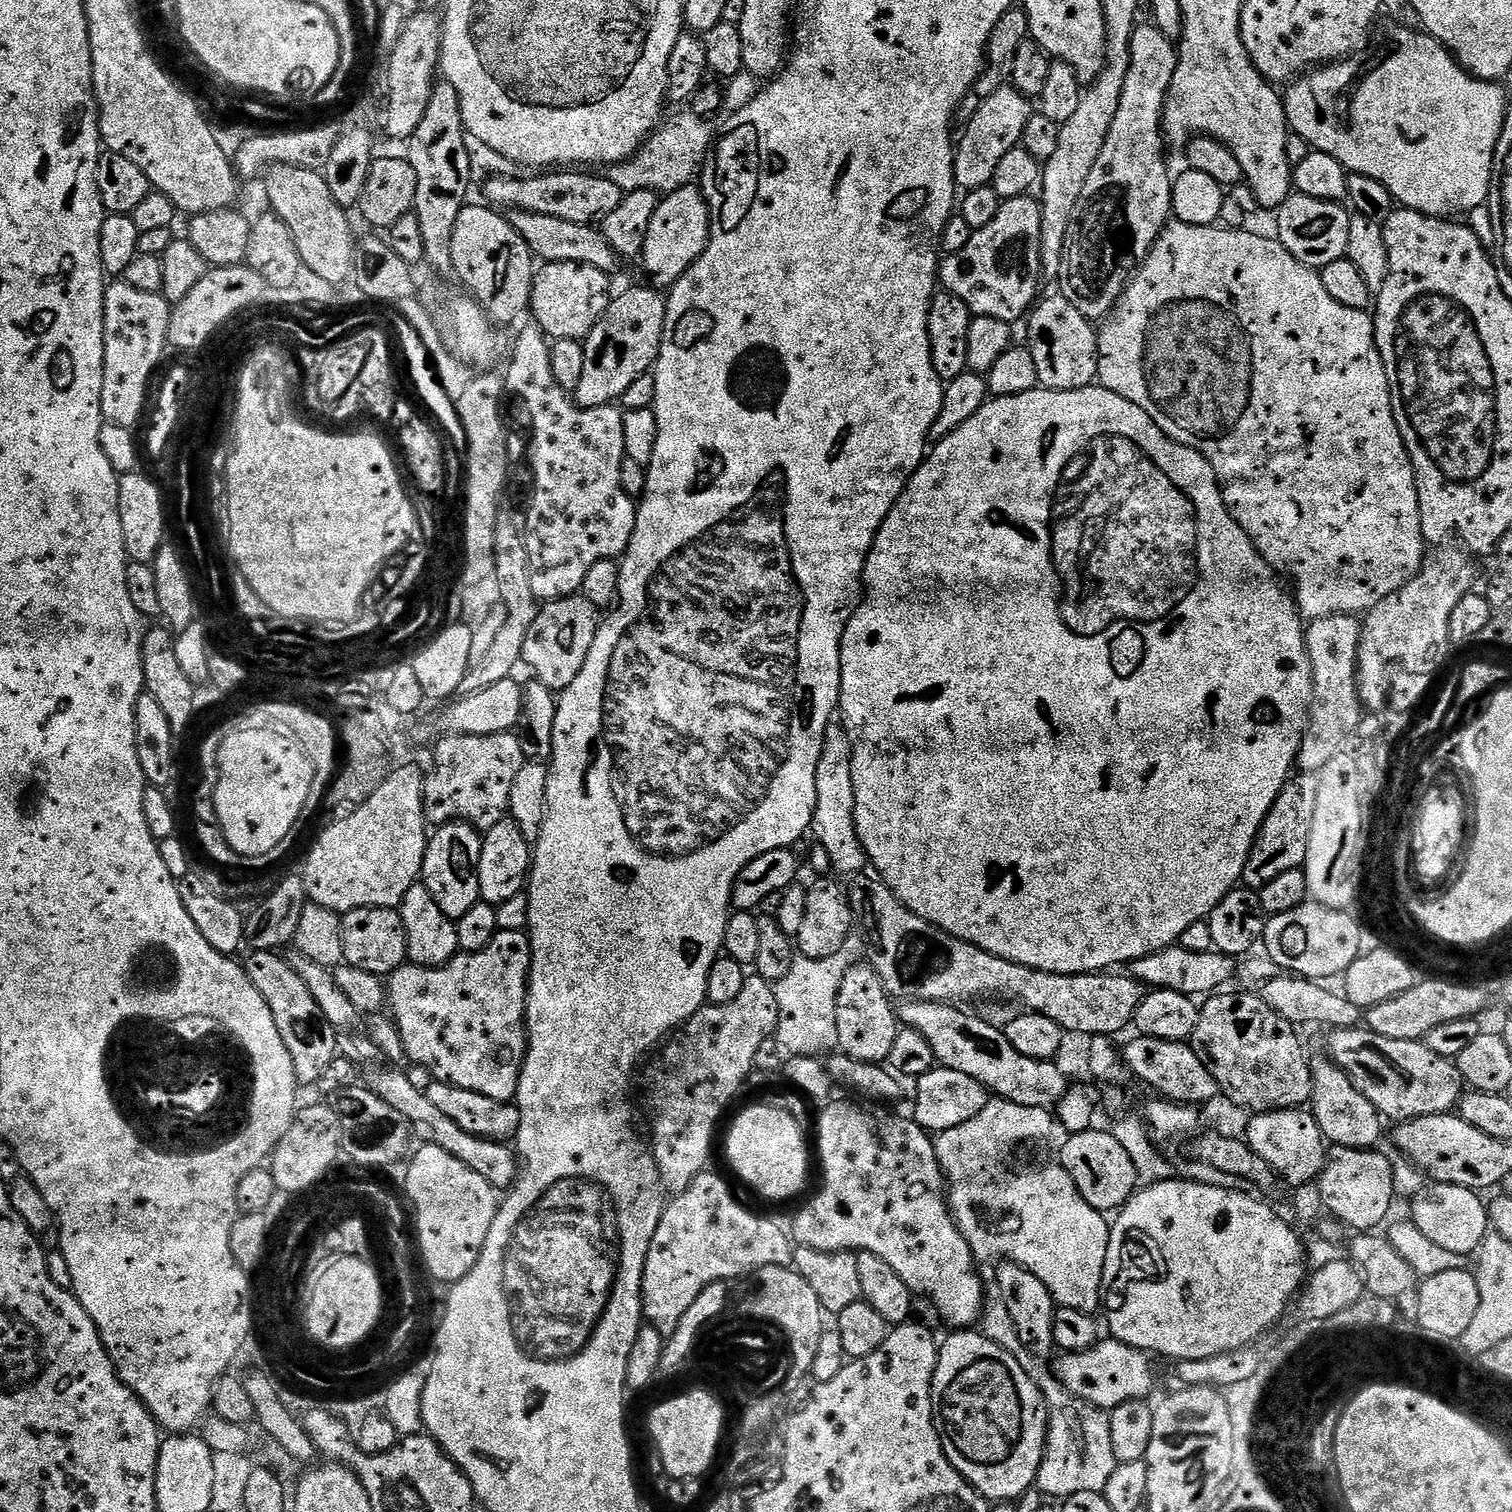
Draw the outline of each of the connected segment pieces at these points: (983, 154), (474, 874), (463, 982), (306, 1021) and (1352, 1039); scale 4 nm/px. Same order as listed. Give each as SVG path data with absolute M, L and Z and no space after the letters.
M1005 86L994 90L994 94L983 97L980 105L972 112L964 133L959 133L954 151L954 178L960 190L969 188L987 188L994 178L994 166L1009 150L1021 147L1026 130L1026 122L1034 114L1034 104L1029 97L1022 95L1018 89Z
M442 824L428 837L428 849L420 875L426 890L434 894L434 902L442 906L442 914L446 914L451 920L460 920L462 914L470 910L470 906L481 903L478 858L482 858L482 836L470 824Z
M527 931L496 933L496 937L486 946L486 950L460 952L449 964L442 968L423 968L411 962L405 962L395 968L387 977L388 1004L396 1018L396 1028L400 1031L400 1040L404 1043L404 1052L412 1064L430 1070L433 1081L453 1084L462 1090L474 1090L474 1094L486 1094L486 1098L515 1101L520 1075L524 1069L524 1059L528 1057L528 979L532 974L532 941Z
M252 950L248 954L248 961L242 964L243 970L258 994L262 994L266 1006L270 1006L270 1014L274 1014L274 1026L278 1026L278 1034L282 1034L286 1050L290 1050L297 1081L301 1085L319 1085L326 1066L330 1066L338 1055L335 1044L338 1030L326 1018L326 1014L322 1014L314 994L306 988L306 982L292 969L285 957L283 960L275 951Z
M1367 1026L1337 1028L1331 1035L1327 1055L1376 1107L1381 1117L1403 1122L1424 1115L1451 1113L1466 1091L1455 1063L1442 1058L1442 1054L1434 1054L1427 1042L1382 1038L1382 1034L1374 1034Z

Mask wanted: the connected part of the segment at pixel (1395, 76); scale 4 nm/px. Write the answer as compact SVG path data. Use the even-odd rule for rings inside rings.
M1400 28L1388 36L1388 41L1377 52L1349 56L1347 60L1337 60L1331 64L1317 66L1291 81L1283 93L1284 113L1288 119L1288 127L1295 135L1306 138L1313 150L1322 154L1330 154L1330 158L1338 158L1342 166L1351 174L1366 174L1366 178L1375 178L1382 182L1386 190L1390 190L1393 201L1399 207L1418 210L1427 216L1441 218L1460 218L1463 212L1472 212L1475 208L1483 209L1488 203L1488 193L1492 190L1492 163L1496 157L1496 147L1504 129L1504 117L1509 115L1509 93L1499 83L1491 80L1478 80L1458 63L1456 57L1423 30L1411 32L1408 28Z

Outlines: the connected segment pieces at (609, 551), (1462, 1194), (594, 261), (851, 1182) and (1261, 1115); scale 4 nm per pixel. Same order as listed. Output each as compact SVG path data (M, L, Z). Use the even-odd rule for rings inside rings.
M537 326L524 328L512 348L512 365L506 375L509 393L520 396L532 415L532 472L536 475L536 489L532 505L526 508L526 546L530 554L530 582L541 602L561 600L577 595L583 589L586 574L594 562L623 557L636 525L637 501L622 490L622 462L626 459L622 439L624 412L607 404L601 408L581 408L554 378L551 359L546 358L546 335Z
M1432 1182L1420 1188L1418 1194L1411 1197L1410 1220L1426 1238L1432 1239L1438 1246L1443 1246L1459 1256L1470 1256L1479 1249L1490 1230L1490 1212L1480 1198L1481 1195L1475 1190Z
M519 210L509 211L506 219L514 226L514 230L518 230L518 234L526 242L526 246L537 261L549 264L578 262L598 266L598 270L609 274L615 273L618 257L610 246L610 242L606 242L604 233L599 227L582 222L565 222L563 218L554 218L550 214L536 214Z
M836 1100L823 1105L824 1113L820 1116L820 1121L816 1124L816 1136L820 1139L820 1164L824 1167L824 1189L801 1210L796 1216L796 1236L803 1247L822 1250L823 1252L869 1252L878 1254L882 1262L886 1262L910 1286L910 1290L917 1296L925 1296L930 1303L936 1307L936 1312L949 1324L952 1330L968 1330L972 1324L981 1319L985 1310L986 1295L984 1296L984 1284L980 1281L980 1276L976 1273L977 1257L972 1252L964 1235L960 1232L960 1227L956 1225L956 1219L952 1217L952 1210L948 1207L946 1195L946 1181L944 1172L940 1169L940 1163L936 1157L936 1146L933 1137L925 1132L915 1119L904 1116L879 1116L876 1112L867 1112L864 1108L859 1108L856 1104L851 1104L848 1100Z
M1287 1108L1277 1112L1258 1112L1251 1119L1246 1135L1248 1147L1253 1148L1258 1158L1266 1158L1285 1185L1310 1184L1319 1177L1326 1159L1326 1141L1311 1111Z

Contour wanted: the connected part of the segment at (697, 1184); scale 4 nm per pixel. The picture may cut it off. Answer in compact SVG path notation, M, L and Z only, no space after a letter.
M705 1170L685 1192L667 1201L662 1218L658 1222L658 1230L654 1230L654 1238L650 1242L650 1250L646 1254L646 1266L642 1290L644 1294L644 1318L660 1332L671 1334L682 1322L682 1314L694 1306L698 1294L706 1290L706 1286L721 1282L732 1282L735 1276L744 1276L747 1272L759 1273L766 1266L789 1267L794 1260L794 1244L789 1236L772 1220L764 1216L755 1216L748 1208L743 1208L736 1201L732 1188L712 1170Z

